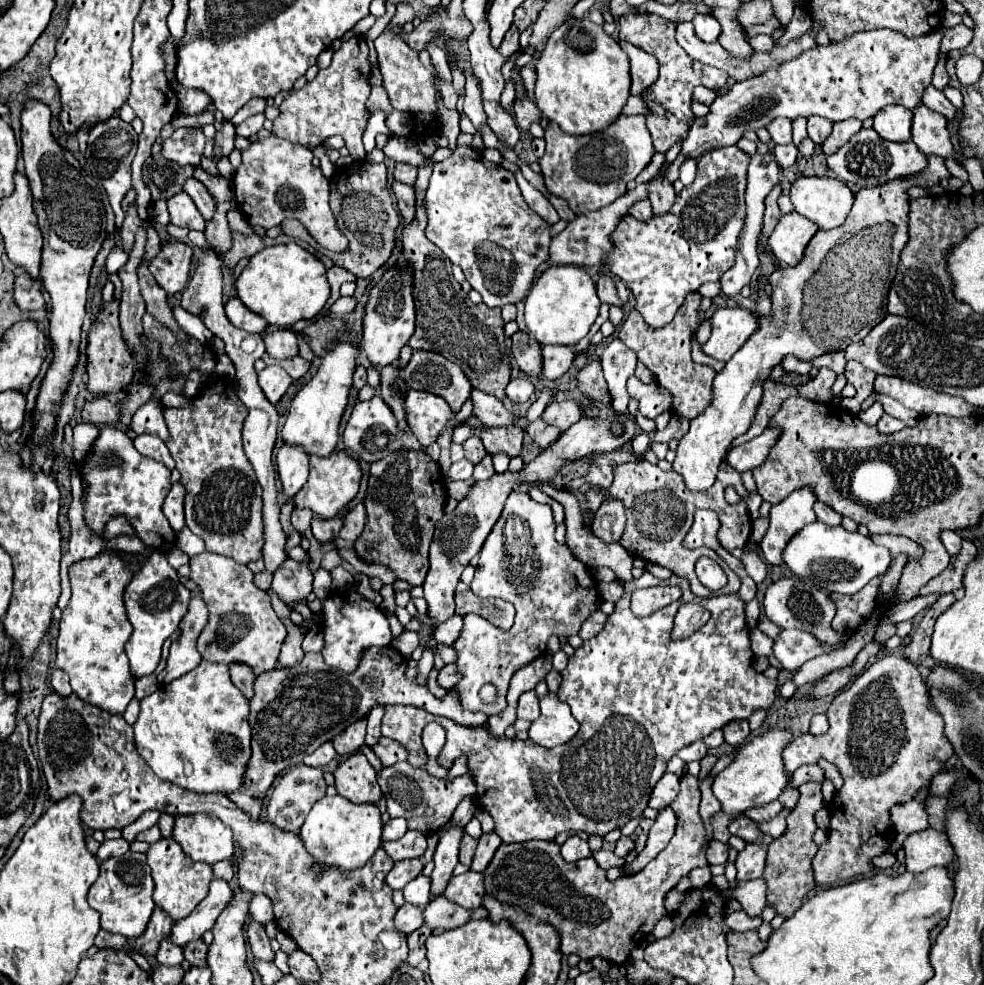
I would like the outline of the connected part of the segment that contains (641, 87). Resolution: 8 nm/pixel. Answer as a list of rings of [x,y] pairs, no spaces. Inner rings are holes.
[[[620,42],[620,48],[630,58],[630,74],[632,74],[632,94],[640,96],[656,78],[658,78],[658,62],[654,56],[636,48],[630,42]]]

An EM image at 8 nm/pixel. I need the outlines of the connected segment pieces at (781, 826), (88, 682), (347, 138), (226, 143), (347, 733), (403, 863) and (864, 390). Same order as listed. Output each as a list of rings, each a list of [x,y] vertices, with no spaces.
[[[783,809],[774,819],[758,823],[760,830],[773,838],[778,838],[787,828],[786,818],[790,811],[791,810]]]
[[[104,548],[88,560],[78,560],[68,568],[72,598],[62,612],[58,634],[56,668],[66,670],[72,690],[86,702],[122,714],[134,698],[134,676],[126,660],[124,644],[130,640],[132,624],[124,606],[124,590],[134,578],[128,562],[116,548]]]
[[[354,36],[342,44],[338,52],[332,56],[332,64],[326,70],[320,70],[318,76],[306,82],[304,88],[294,90],[290,98],[280,104],[280,116],[274,120],[272,134],[294,144],[302,146],[318,146],[324,138],[342,136],[346,148],[354,162],[366,160],[366,150],[362,146],[362,134],[366,130],[370,112],[366,108],[366,100],[370,96],[370,48],[362,36]]]
[[[230,122],[224,124],[222,130],[216,132],[216,148],[214,148],[214,154],[230,154],[234,148],[234,126]]]
[[[360,718],[358,722],[352,722],[342,734],[338,734],[332,742],[338,754],[352,754],[364,744],[366,736],[366,718]]]
[[[412,858],[412,860],[400,860],[394,864],[394,868],[390,870],[386,882],[392,890],[402,890],[412,878],[416,878],[422,872],[424,864],[420,858]]]
[[[855,360],[847,362],[844,373],[848,382],[856,388],[856,400],[862,404],[872,394],[876,374],[865,369],[860,362]]]

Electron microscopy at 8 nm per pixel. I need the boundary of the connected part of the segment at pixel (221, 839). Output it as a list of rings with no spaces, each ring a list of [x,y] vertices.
[[[208,814],[176,816],[172,838],[194,862],[210,866],[232,858],[234,852],[232,830]]]

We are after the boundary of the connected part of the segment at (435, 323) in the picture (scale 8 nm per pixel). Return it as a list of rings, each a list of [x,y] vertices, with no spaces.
[[[430,156],[424,158],[424,166],[418,166],[418,178],[414,182],[416,190],[416,218],[404,226],[402,230],[402,244],[404,244],[404,258],[410,260],[414,268],[414,300],[416,300],[416,330],[410,338],[410,346],[414,350],[434,350],[450,358],[452,362],[458,362],[458,366],[464,370],[468,380],[474,388],[482,392],[490,392],[496,398],[500,398],[506,408],[512,410],[516,416],[524,416],[536,395],[533,394],[527,402],[514,403],[506,396],[506,384],[510,382],[510,358],[506,354],[506,342],[504,342],[504,320],[500,316],[500,308],[490,308],[484,302],[472,304],[468,294],[462,290],[462,286],[452,276],[452,264],[450,260],[434,246],[426,234],[426,212],[424,212],[424,192],[428,186],[428,178],[432,174],[434,160]]]

